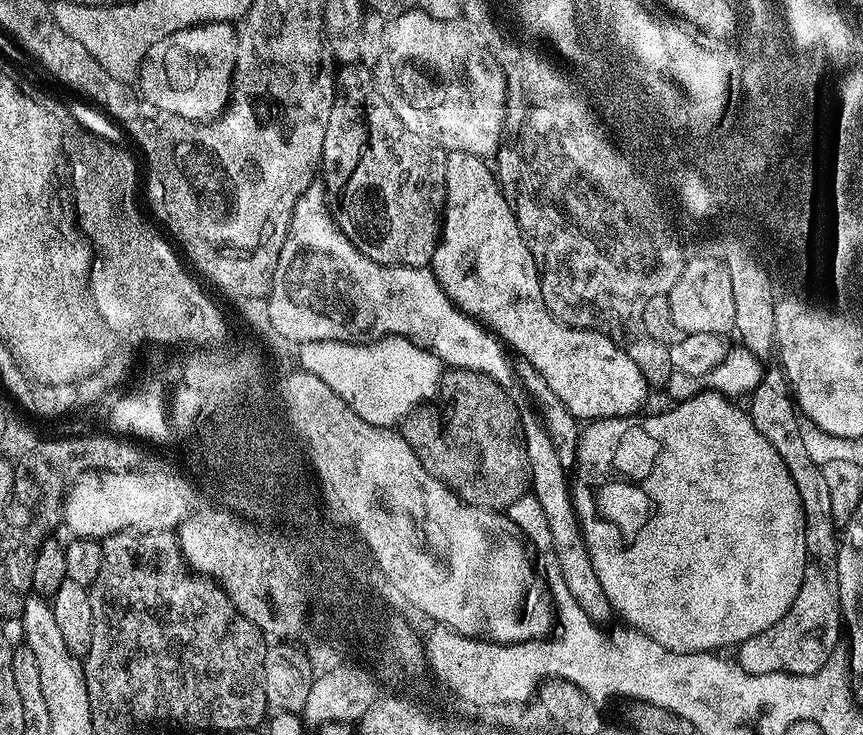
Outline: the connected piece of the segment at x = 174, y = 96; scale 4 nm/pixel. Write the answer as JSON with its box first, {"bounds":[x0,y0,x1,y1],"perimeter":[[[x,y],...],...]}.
{"bounds":[138,23,239,121],"perimeter":[[[231,23],[199,24],[193,28],[178,30],[162,38],[162,42],[154,42],[154,46],[146,50],[138,73],[139,95],[152,103],[160,114],[167,114],[178,120],[215,121],[227,109],[228,99],[232,96],[232,75],[236,70],[239,42],[237,29]]]}

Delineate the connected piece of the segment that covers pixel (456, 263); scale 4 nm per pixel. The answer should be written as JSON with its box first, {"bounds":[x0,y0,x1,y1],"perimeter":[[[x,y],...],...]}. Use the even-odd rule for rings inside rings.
{"bounds":[430,153,648,422],"perimeter":[[[448,153],[448,193],[440,245],[434,250],[430,265],[436,281],[467,316],[476,317],[509,349],[517,348],[577,420],[591,422],[637,415],[648,400],[648,379],[611,336],[591,328],[573,328],[550,314],[542,298],[536,263],[520,233],[513,205],[488,164],[482,156]]]}

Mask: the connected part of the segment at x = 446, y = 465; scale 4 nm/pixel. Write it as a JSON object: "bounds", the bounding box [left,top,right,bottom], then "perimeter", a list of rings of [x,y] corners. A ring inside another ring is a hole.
{"bounds":[402,368,529,510],"perimeter":[[[453,368],[440,378],[440,389],[434,399],[420,405],[408,415],[402,425],[406,442],[418,454],[422,466],[434,474],[451,492],[456,492],[467,504],[479,508],[507,510],[518,498],[529,495],[528,459],[524,449],[524,433],[520,431],[520,410],[512,401],[509,389],[494,382],[486,374]]]}

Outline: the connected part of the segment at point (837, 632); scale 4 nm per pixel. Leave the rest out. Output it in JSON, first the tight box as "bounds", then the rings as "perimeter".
{"bounds":[735,371,842,676],"perimeter":[[[765,371],[758,387],[750,394],[752,400],[746,404],[748,417],[754,422],[754,430],[778,450],[778,458],[786,462],[794,486],[798,486],[802,498],[802,510],[806,522],[806,550],[808,564],[804,567],[802,586],[798,586],[798,598],[786,610],[786,614],[770,630],[746,638],[735,649],[735,663],[742,670],[755,676],[775,672],[789,672],[795,676],[814,674],[837,651],[836,643],[842,640],[840,599],[836,593],[836,546],[838,523],[832,517],[829,487],[823,478],[823,470],[806,454],[802,443],[802,425],[798,409],[790,395],[788,381],[783,371]]]}

